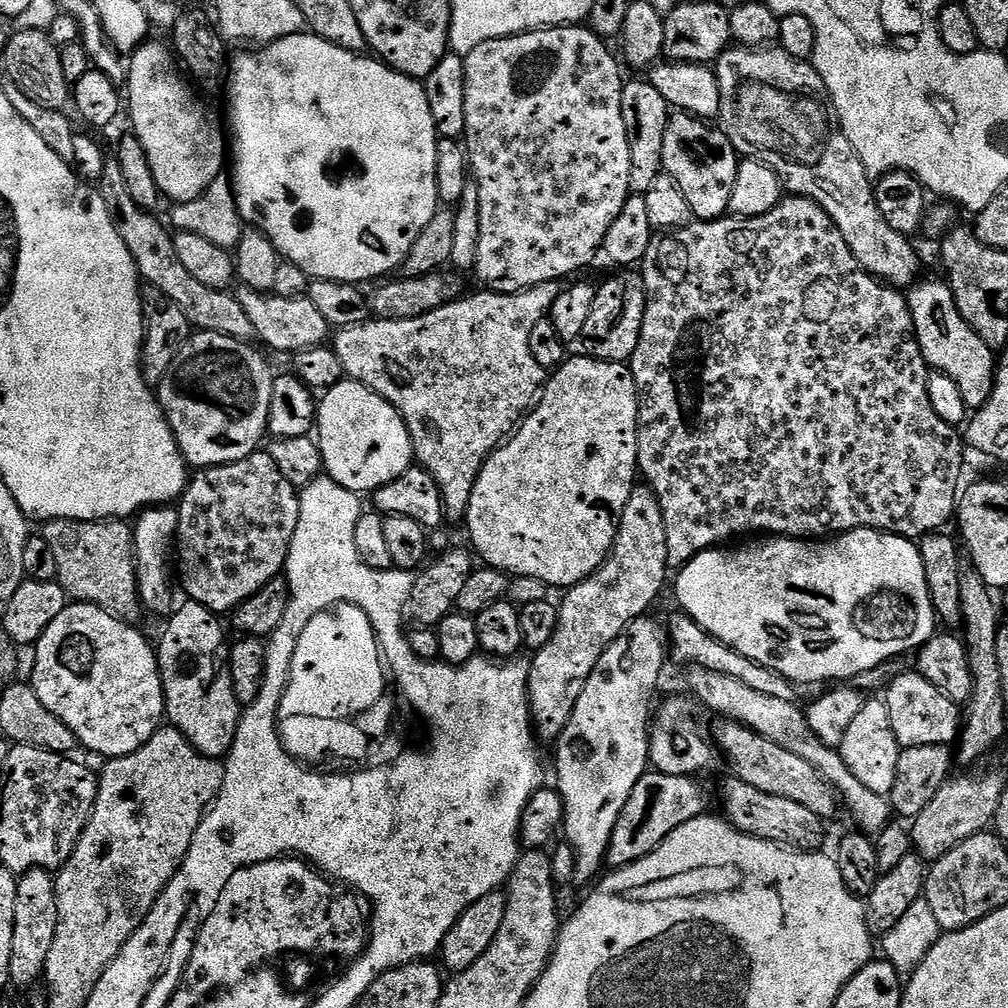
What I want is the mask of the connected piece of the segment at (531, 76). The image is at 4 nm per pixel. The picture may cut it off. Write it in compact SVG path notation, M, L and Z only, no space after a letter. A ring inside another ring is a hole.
M561 26L482 42L464 57L466 126L462 140L468 149L468 167L471 179L478 186L480 203L480 233L474 275L489 292L521 292L542 282L563 281L564 276L582 271L596 255L601 255L606 232L610 230L618 214L622 214L622 206L626 206L629 196L633 195L630 186L630 138L626 134L626 122L622 118L622 90L626 80L625 77L620 77L621 61L612 57L607 46L609 45L588 26Z

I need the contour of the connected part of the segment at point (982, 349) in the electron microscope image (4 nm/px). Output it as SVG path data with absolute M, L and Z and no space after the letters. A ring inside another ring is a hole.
M921 279L907 293L908 309L914 318L914 330L918 338L918 346L924 355L929 369L946 374L958 386L962 394L962 402L966 402L969 410L975 410L985 404L992 394L996 381L997 353L958 314L958 306L952 297L952 289L943 279Z

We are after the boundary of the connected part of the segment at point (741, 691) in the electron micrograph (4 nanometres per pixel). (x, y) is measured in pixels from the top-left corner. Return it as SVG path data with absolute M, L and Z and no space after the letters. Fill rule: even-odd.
M691 667L689 669L688 684L693 694L699 702L704 704L710 711L716 712L732 721L743 724L745 728L754 730L759 736L774 742L775 745L782 746L783 749L790 750L797 754L806 762L810 762L836 789L839 799L842 801L842 808L852 815L855 826L864 834L879 834L890 821L894 813L888 796L874 794L874 790L869 790L858 781L854 774L850 773L845 760L840 756L837 749L822 743L813 733L808 724L807 715L803 709L795 703L780 701L775 697L767 697L758 690L753 690L750 686L745 686L737 679L729 678L724 674L717 674L705 667Z

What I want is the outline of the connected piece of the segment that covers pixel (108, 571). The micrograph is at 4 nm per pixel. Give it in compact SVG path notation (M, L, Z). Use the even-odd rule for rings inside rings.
M50 520L42 534L50 542L50 550L58 561L56 580L64 588L69 601L93 604L106 614L136 626L141 622L142 605L139 578L136 576L136 550L133 525L115 520Z

